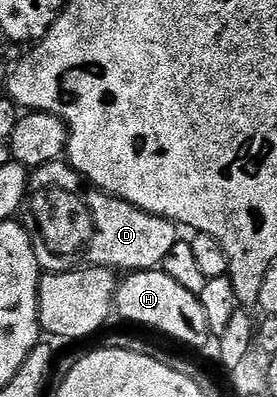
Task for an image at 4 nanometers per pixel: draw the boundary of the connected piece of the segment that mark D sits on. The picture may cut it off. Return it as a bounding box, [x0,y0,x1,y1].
[29,159,181,273]

